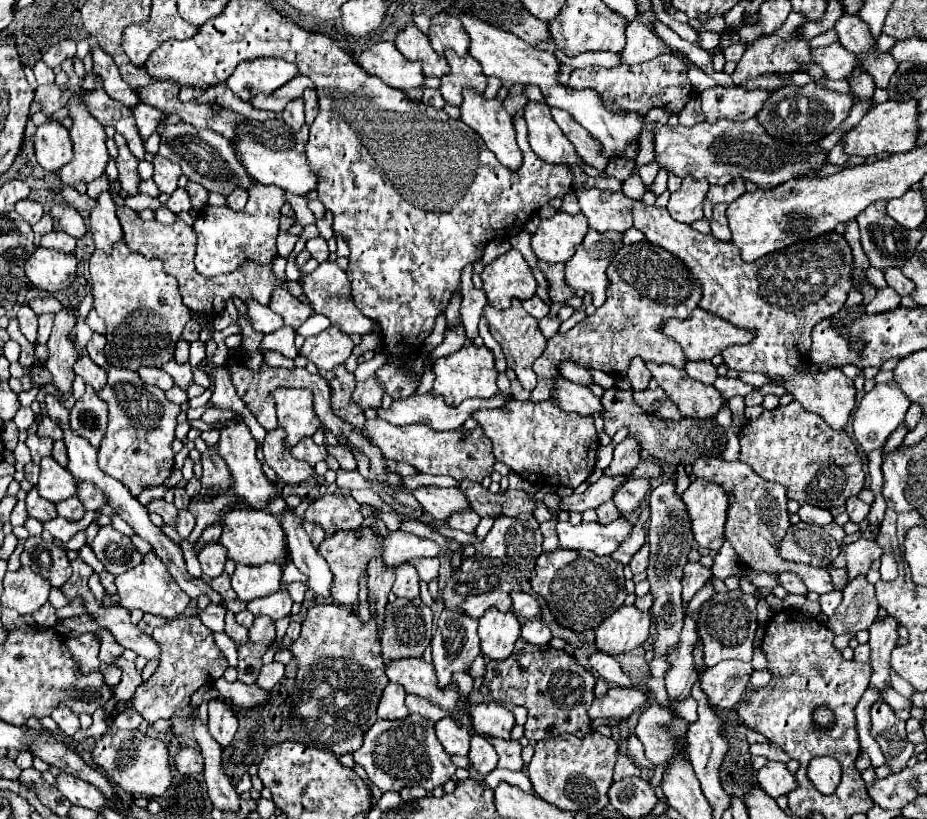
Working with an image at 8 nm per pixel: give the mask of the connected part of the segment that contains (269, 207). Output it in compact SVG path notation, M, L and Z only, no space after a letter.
M253 179L249 185L249 201L241 211L205 205L193 225L193 231L197 233L195 269L201 275L223 275L235 271L245 259L253 259L255 263L271 263L275 259L275 239L279 233L283 203L285 191L279 187L265 187Z

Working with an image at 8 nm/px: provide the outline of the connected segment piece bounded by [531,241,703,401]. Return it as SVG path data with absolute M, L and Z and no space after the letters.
M649 241L625 245L609 265L609 279L611 285L607 291L607 301L595 311L593 317L587 317L563 335L555 333L548 339L545 351L533 365L537 389L531 391L531 401L551 398L553 381L561 377L559 367L563 361L573 361L585 369L601 369L615 377L627 375L627 367L633 357L685 369L687 357L683 349L659 329L663 329L665 321L671 317L691 317L693 307L697 307L703 297L699 279L679 257Z

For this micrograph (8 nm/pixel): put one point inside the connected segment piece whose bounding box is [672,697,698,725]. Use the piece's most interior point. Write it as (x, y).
(687, 709)

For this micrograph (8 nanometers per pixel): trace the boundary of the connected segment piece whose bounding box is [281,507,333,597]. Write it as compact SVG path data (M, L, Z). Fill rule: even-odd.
M285 507L281 511L281 527L285 531L287 537L287 545L291 549L291 561L295 563L295 567L309 575L309 587L321 595L321 597L331 597L329 595L329 587L333 583L331 571L325 563L325 559L321 559L321 555L317 555L315 547L311 545L305 529L303 529L303 517L297 517L293 513L291 507Z

